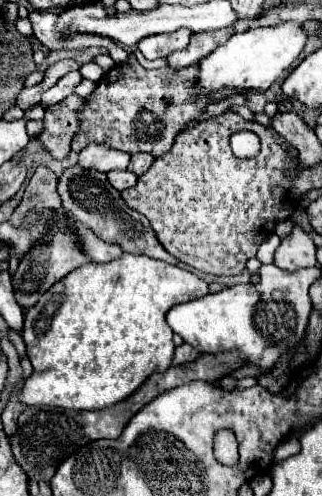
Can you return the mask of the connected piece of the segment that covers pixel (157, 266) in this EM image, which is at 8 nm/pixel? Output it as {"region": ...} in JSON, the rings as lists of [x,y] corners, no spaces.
{"region":[[[124,253],[122,259],[110,263],[88,263],[74,269],[26,311],[22,339],[34,373],[24,381],[20,401],[24,405],[102,409],[130,397],[152,373],[162,373],[172,365],[174,333],[164,321],[168,309],[204,295],[208,295],[208,283],[198,275],[144,255]]]}

